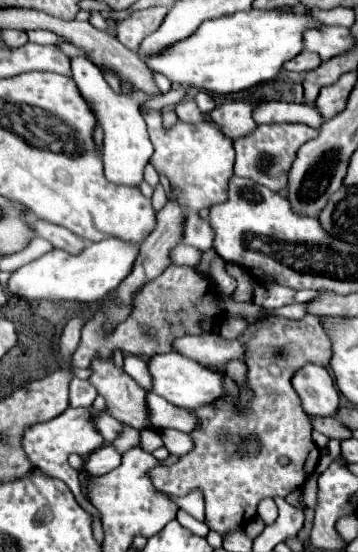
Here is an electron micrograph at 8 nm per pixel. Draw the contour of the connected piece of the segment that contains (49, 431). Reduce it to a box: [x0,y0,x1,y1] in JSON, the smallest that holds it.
[22,407,104,515]

